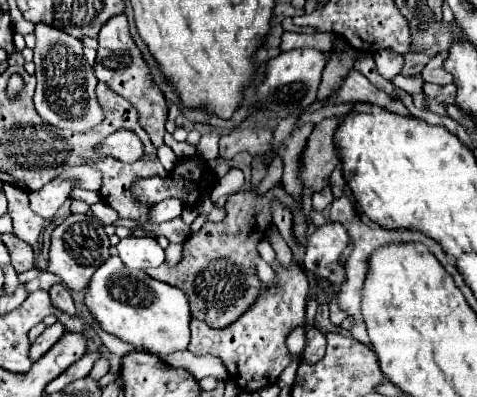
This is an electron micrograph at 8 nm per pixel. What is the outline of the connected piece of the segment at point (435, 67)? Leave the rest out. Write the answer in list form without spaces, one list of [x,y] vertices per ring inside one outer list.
[[[439,53],[439,55],[435,55],[427,63],[427,67],[421,73],[425,83],[434,83],[443,86],[453,82],[453,76],[449,75],[447,71],[443,71],[443,61],[447,59],[447,55],[449,53]]]

